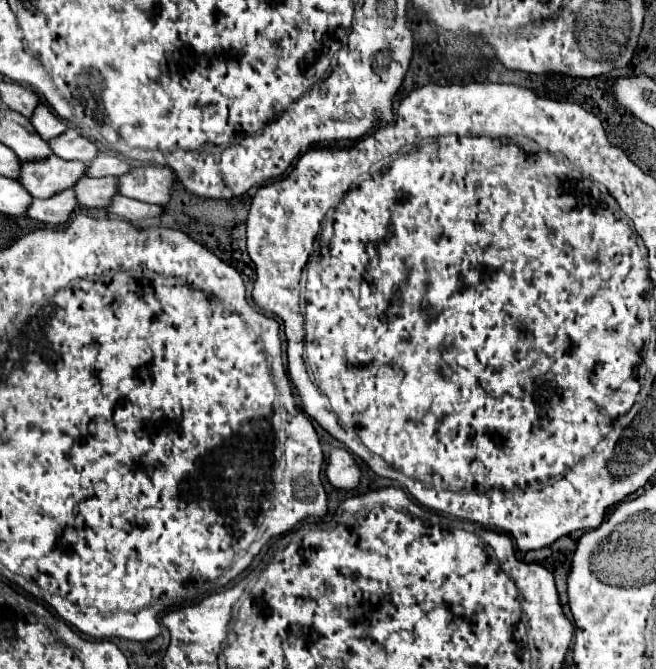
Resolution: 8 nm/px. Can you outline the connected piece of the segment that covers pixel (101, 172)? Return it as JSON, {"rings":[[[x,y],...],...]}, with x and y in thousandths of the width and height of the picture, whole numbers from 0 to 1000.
{"rings":[[[151,232],[142,244],[139,244],[139,250],[136,250],[136,262],[139,265],[163,265],[163,262],[175,262],[175,265],[184,265],[184,262],[191,262],[191,259],[197,259],[203,250],[194,244],[194,241],[188,241],[188,238],[181,238],[181,235],[172,235],[172,232]]]}

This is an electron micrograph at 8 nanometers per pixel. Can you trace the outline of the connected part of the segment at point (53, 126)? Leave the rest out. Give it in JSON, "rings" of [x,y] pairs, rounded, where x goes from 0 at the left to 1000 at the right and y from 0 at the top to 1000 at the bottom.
{"rings":[[[59,157],[53,163],[53,172],[47,175],[47,187],[53,187],[56,199],[66,208],[81,208],[87,202],[96,202],[102,196],[102,184],[96,184],[72,157]]]}

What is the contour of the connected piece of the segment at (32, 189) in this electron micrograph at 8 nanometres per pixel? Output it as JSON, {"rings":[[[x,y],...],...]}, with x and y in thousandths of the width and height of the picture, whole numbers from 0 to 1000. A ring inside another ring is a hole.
{"rings":[[[81,232],[63,244],[32,244],[29,274],[56,297],[75,297],[99,283],[114,280],[114,274],[133,262],[133,244],[99,241]]]}

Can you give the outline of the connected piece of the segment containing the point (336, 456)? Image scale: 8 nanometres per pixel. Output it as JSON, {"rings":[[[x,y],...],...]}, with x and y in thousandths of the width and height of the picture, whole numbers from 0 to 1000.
{"rings":[[[508,671],[498,695],[498,719],[511,731],[538,734],[547,728],[550,704],[541,695],[541,686],[526,671]]]}

